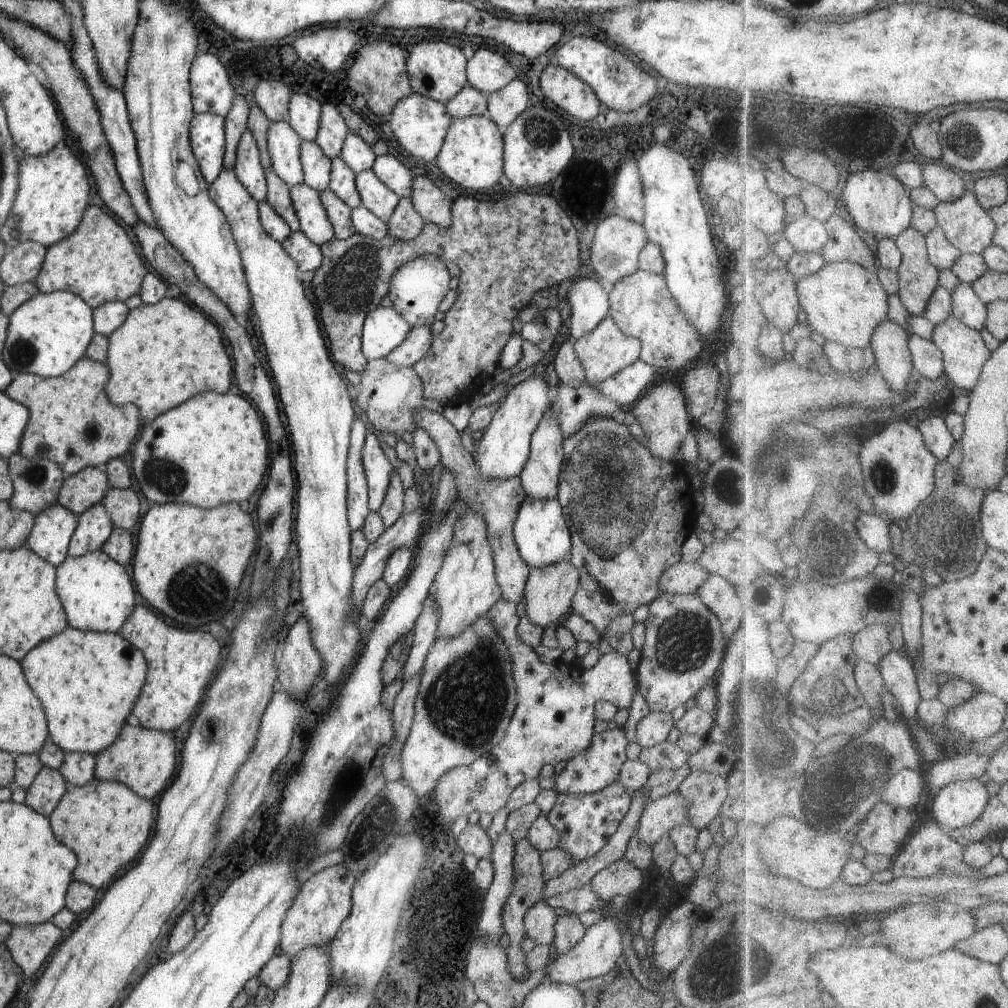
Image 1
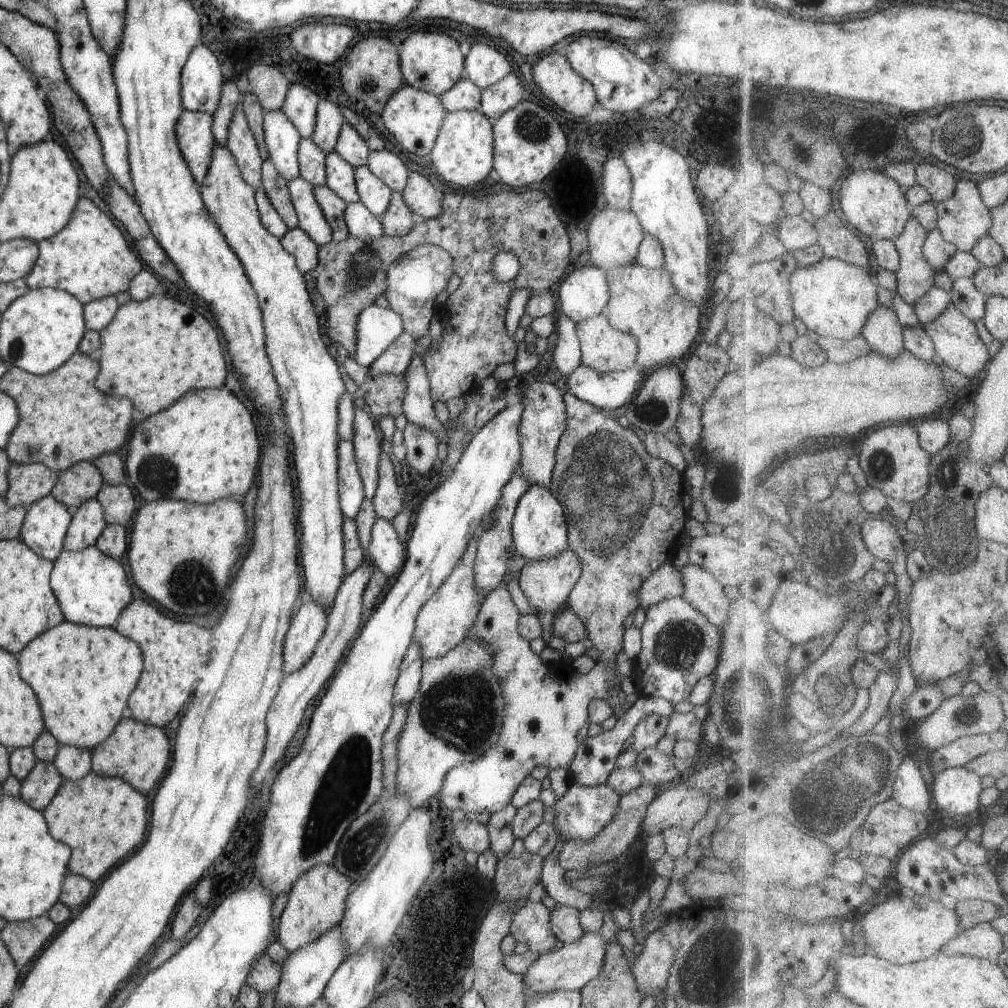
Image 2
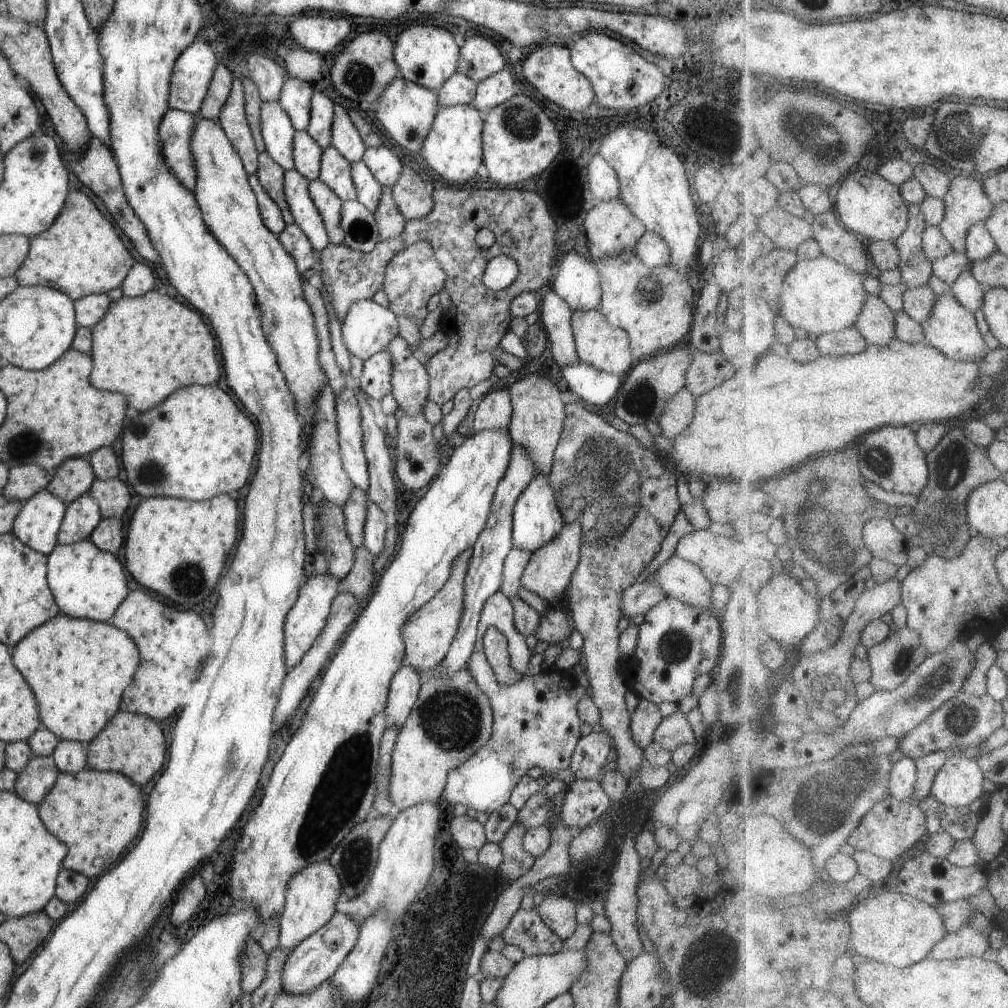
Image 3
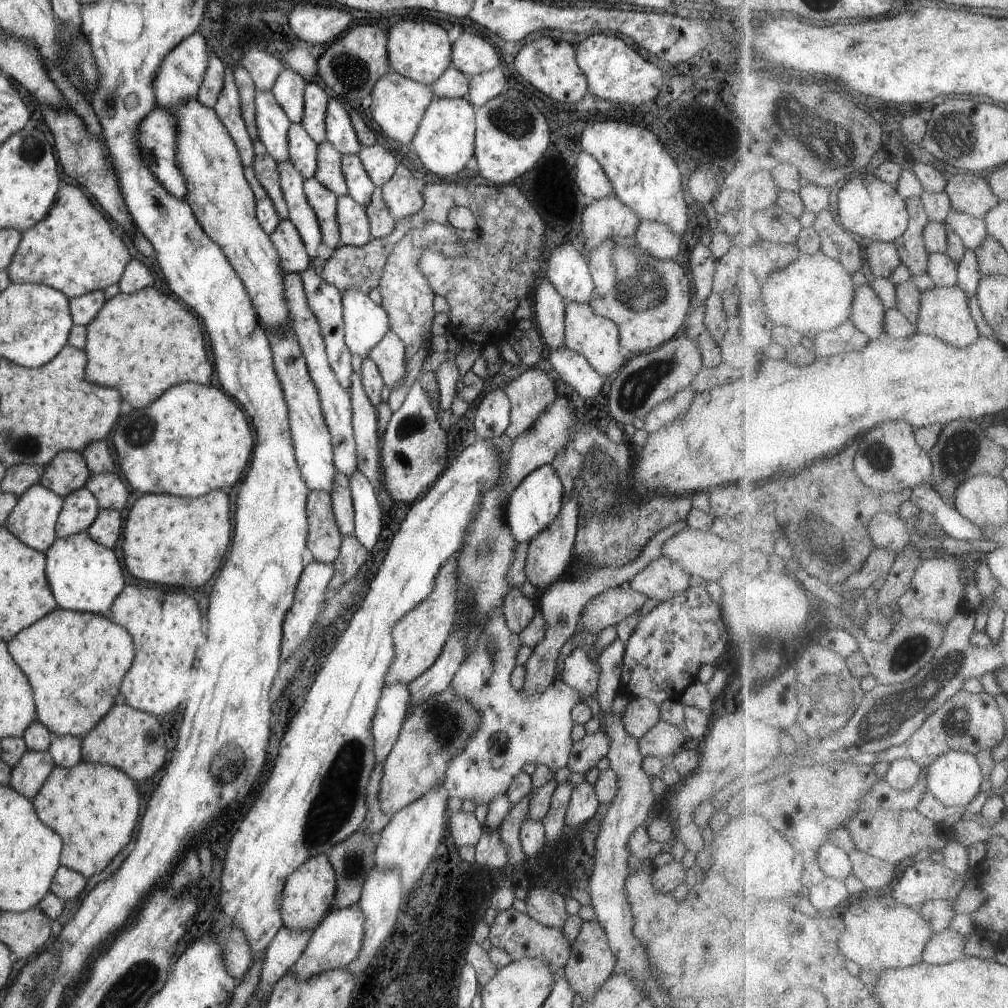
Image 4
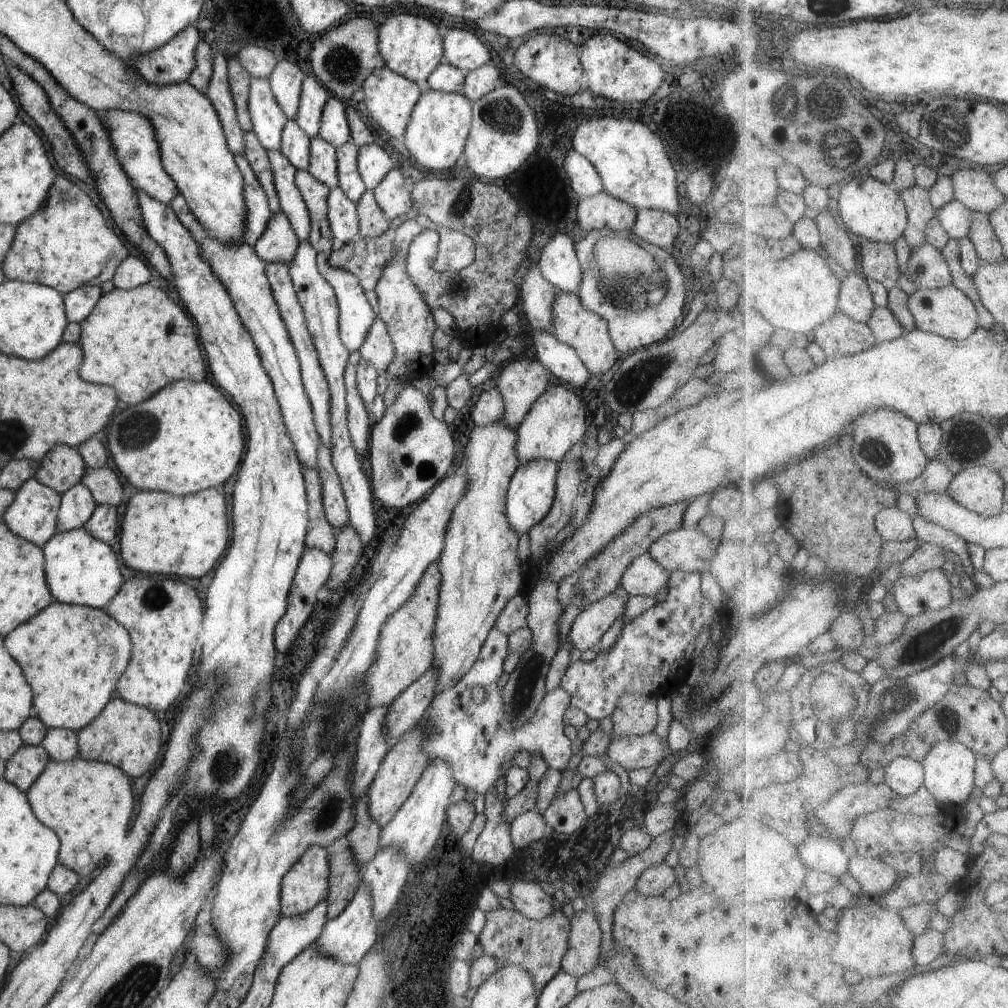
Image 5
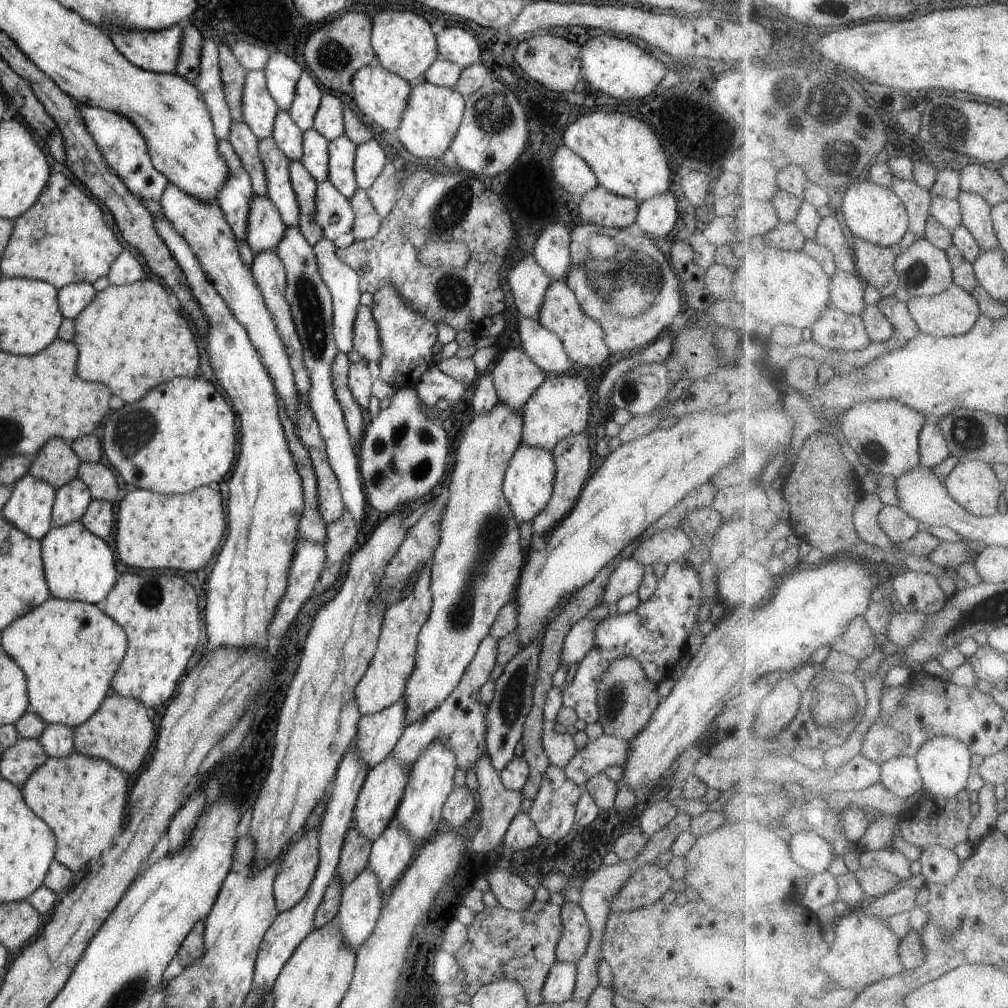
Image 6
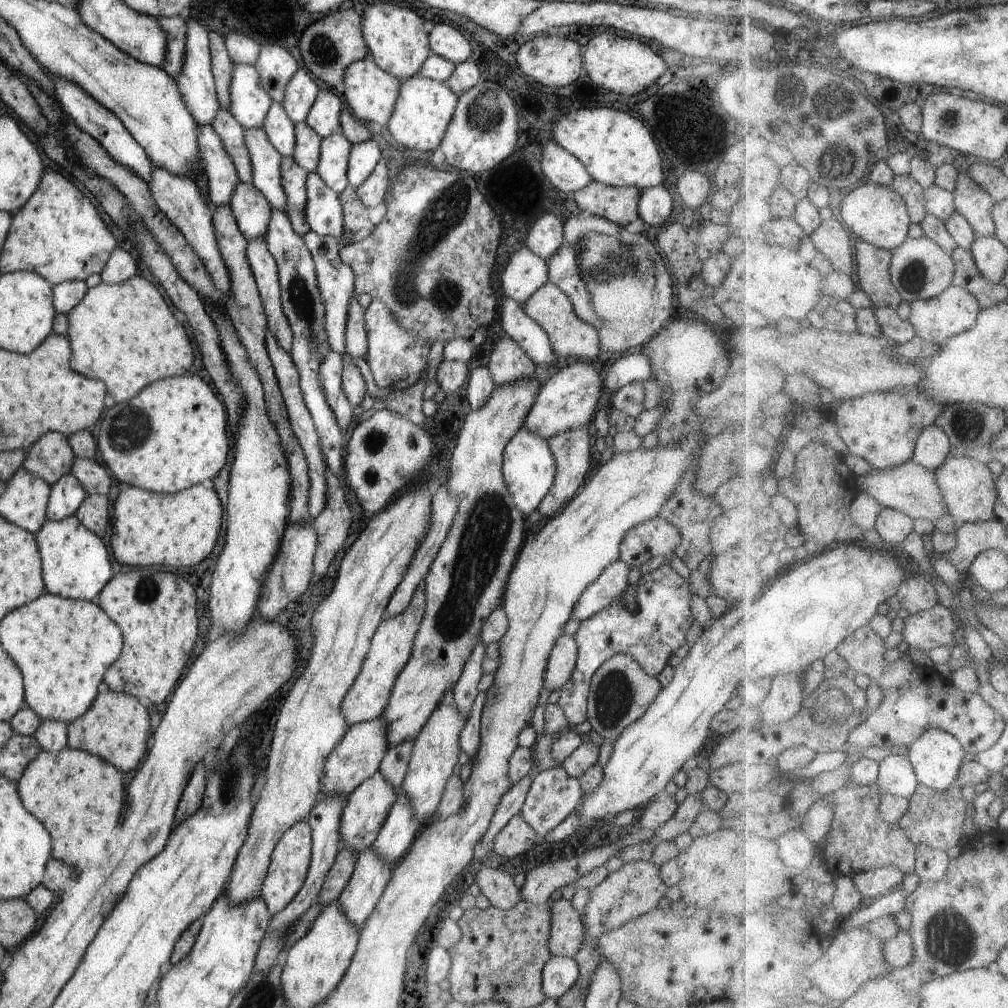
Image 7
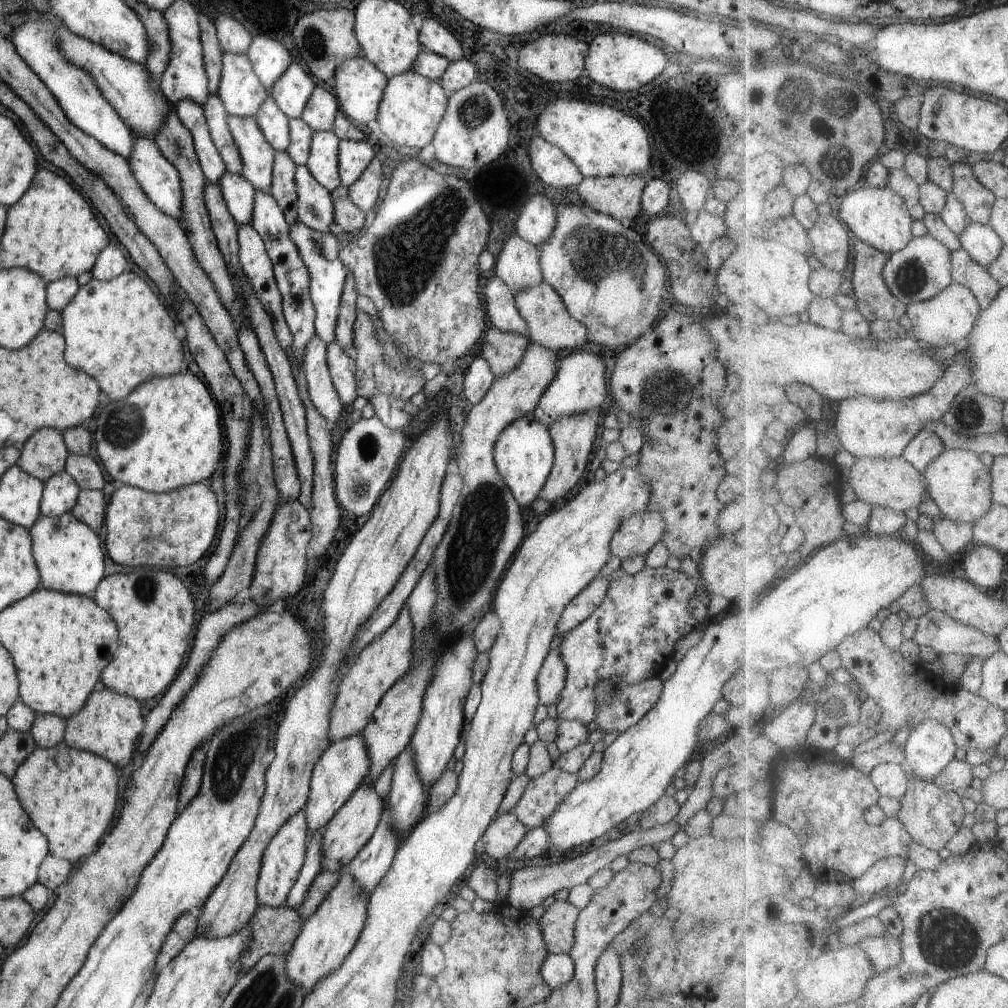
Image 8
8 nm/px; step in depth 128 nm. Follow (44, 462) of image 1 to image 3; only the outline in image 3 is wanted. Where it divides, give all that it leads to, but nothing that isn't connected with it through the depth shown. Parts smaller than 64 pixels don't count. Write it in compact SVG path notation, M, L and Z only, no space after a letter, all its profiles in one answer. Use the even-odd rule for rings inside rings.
M19 465L9 468L9 482L2 494L6 500L23 503L34 494L47 489L54 478L54 470L44 470L37 465Z

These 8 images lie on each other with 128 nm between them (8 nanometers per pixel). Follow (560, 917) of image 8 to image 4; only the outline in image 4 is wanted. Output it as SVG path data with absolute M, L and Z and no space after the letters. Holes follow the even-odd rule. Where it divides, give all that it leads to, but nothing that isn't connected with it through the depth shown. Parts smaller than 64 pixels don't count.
M596 920L582 922L580 934L571 946L570 960L562 969L562 975L568 980L570 988L582 996L583 1000L594 1000L596 992L600 992L606 980L614 975L616 956L610 950L607 935Z

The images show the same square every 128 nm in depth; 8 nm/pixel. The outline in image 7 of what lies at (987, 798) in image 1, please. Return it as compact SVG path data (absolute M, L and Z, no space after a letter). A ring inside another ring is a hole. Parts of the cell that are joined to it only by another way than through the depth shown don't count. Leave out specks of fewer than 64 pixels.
M944 729L925 732L909 749L920 782L939 791L955 784L966 760L962 741Z

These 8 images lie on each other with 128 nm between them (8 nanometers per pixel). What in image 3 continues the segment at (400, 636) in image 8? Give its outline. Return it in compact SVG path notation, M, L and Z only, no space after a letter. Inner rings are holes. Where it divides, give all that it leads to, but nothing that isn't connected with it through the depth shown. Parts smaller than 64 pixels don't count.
M468 548L452 562L450 578L448 578L442 590L417 612L414 612L412 617L406 620L406 624L402 626L402 639L405 647L403 666L412 666L421 674L432 670L434 666L437 666L446 658L446 654L452 646L452 640L458 634L460 618L462 618L462 612L464 612L465 580L470 556L473 552L472 548Z

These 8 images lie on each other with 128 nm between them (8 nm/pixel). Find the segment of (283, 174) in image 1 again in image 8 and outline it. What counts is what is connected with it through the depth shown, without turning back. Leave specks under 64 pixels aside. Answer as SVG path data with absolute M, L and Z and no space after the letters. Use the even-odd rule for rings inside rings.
M223 51L222 72L217 95L228 114L254 117L260 105L270 96L260 82L246 54Z

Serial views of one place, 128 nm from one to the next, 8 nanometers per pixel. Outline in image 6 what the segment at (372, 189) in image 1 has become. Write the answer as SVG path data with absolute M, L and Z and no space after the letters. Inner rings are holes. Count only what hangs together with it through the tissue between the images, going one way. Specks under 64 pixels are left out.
M345 134L329 142L328 181L345 198L352 198L358 190L354 173L354 160L356 157L356 144L349 140Z

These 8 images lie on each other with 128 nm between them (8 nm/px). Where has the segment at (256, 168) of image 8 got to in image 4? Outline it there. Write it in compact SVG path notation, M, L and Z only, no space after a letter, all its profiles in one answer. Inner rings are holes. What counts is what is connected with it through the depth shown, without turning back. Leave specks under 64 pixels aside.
M289 160L280 161L278 170L279 185L289 210L287 218L301 236L308 256L316 258L321 243L321 230L315 212L306 200L303 189L305 178Z

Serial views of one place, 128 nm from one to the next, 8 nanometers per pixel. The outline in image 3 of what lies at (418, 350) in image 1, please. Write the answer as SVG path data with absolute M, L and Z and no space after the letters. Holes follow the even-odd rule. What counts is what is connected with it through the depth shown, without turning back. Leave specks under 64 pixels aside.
M386 350L364 361L360 387L364 394L374 400L382 399L392 391L392 356Z

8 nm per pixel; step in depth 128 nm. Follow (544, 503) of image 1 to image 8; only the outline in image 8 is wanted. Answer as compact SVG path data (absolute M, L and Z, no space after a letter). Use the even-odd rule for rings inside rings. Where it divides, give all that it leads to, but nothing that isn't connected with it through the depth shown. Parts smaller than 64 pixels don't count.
M532 413L513 420L498 435L498 440L495 440L494 460L499 475L519 506L531 506L538 498L539 490L551 473L555 461L554 447L547 426Z

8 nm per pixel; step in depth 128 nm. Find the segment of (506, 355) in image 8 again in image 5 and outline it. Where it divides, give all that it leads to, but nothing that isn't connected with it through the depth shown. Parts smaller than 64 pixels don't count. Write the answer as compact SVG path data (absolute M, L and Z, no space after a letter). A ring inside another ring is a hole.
M524 355L508 359L500 369L502 372L496 378L496 388L504 400L503 420L510 428L516 428L531 404L551 384L550 377L543 364Z

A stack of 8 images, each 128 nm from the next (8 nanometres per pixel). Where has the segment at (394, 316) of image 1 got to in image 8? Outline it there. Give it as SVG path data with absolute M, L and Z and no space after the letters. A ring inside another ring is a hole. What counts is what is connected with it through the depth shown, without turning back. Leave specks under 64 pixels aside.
M300 222L290 225L289 235L306 268L308 268L310 277L309 295L316 312L314 319L315 334L328 344L335 339L334 327L337 323L343 284L348 272L339 257L340 244L331 232L321 233Z

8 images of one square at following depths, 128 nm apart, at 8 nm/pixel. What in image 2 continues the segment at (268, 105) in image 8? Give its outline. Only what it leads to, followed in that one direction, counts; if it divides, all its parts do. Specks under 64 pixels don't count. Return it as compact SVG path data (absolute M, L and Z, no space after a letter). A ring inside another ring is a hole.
M301 138L298 161L303 180L313 188L326 184L326 154L310 138Z

